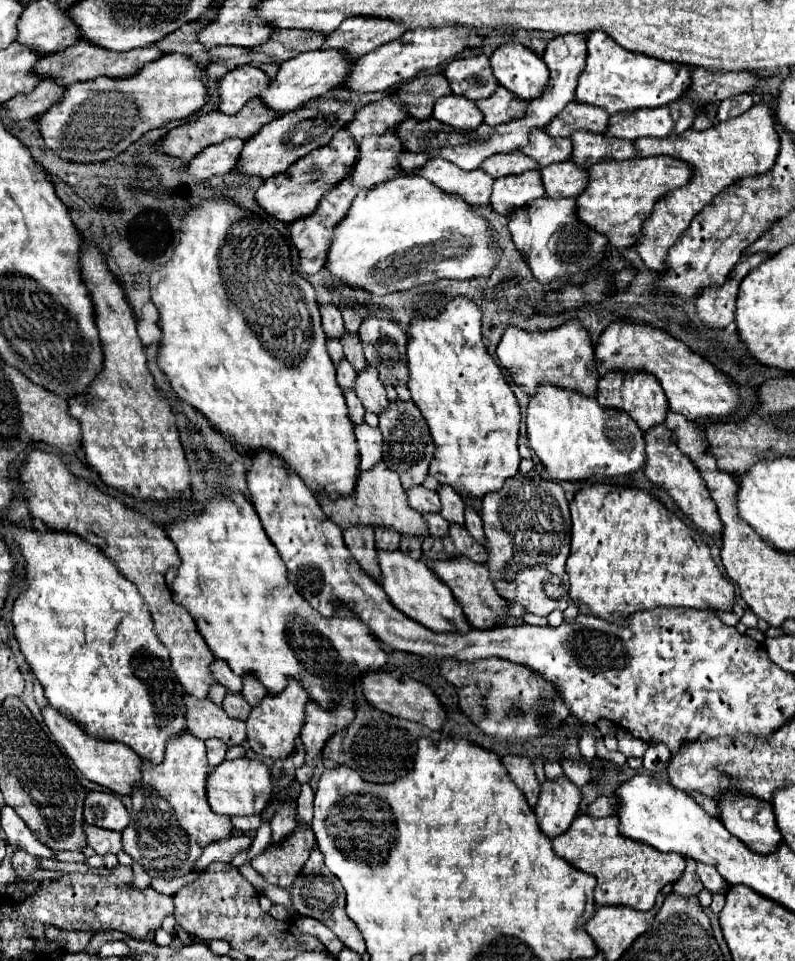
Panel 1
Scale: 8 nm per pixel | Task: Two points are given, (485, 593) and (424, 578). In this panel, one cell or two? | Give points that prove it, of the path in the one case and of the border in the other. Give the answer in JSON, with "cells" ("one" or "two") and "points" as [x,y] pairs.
{"cells":"two","points":[[420,559],[421,562],[427,565],[429,570],[435,572],[449,587],[455,600],[461,605],[470,627]]}

